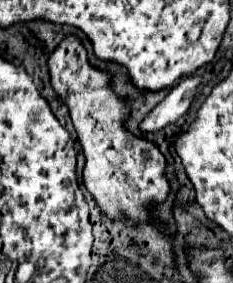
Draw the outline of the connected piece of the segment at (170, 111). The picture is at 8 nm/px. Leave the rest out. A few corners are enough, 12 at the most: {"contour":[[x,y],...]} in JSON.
{"contour":[[188,76],[142,120],[156,132],[188,112],[200,76]]}

